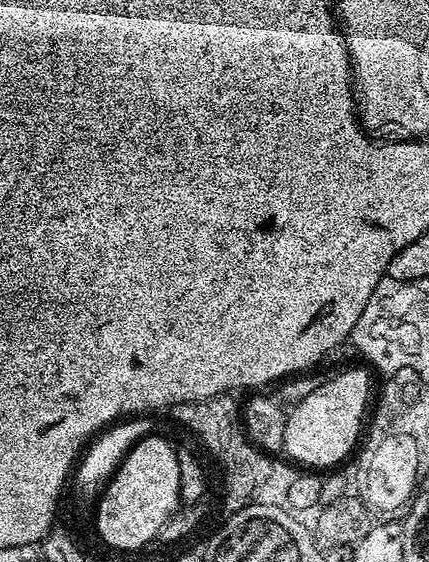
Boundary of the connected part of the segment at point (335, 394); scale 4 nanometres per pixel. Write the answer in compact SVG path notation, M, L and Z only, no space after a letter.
M365 366L362 367L342 371L331 379L323 378L318 387L312 389L312 393L308 393L308 397L304 397L300 405L296 405L296 409L288 413L288 425L284 429L282 451L290 454L289 458L295 464L303 463L306 466L303 468L306 469L330 466L333 468L338 465L333 463L340 462L350 450L353 452L359 446L360 436L364 431L364 420L372 403L371 372Z

